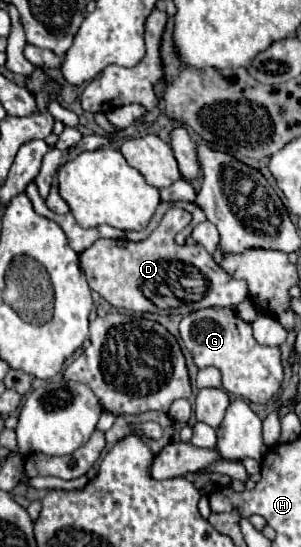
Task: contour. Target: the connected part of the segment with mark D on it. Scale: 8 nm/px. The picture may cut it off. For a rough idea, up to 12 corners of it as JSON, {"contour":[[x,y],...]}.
{"contour":[[171,208],[143,242],[79,254],[89,288],[129,312],[237,306],[247,282],[177,246]]}

